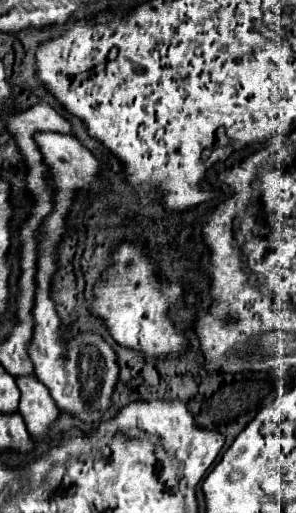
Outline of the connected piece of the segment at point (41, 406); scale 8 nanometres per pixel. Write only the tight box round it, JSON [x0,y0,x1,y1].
[16,376,60,442]

